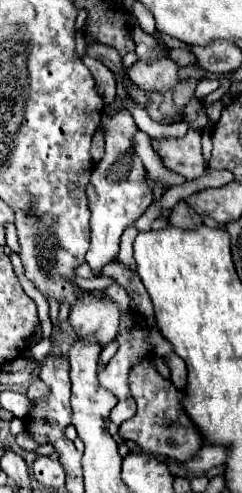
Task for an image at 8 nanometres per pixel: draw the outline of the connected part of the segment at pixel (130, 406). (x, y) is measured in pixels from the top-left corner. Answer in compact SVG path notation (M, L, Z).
M112 282L108 288L102 290L102 294L106 298L110 298L112 302L118 304L120 308L120 314L122 314L122 320L120 320L120 328L118 328L118 334L116 334L116 342L118 342L118 352L114 354L114 358L102 368L102 372L98 374L100 378L100 384L110 390L116 398L118 398L118 404L112 408L110 412L110 422L114 422L116 426L120 426L124 420L130 420L134 414L136 414L136 402L132 398L132 392L130 392L130 386L128 386L128 374L132 372L132 366L140 364L144 360L144 356L150 356L152 354L152 338L150 338L150 328L146 326L144 318L138 316L132 306L130 306L130 296L128 292L118 284L118 282Z

